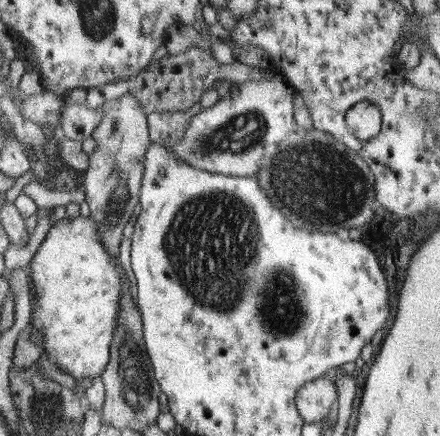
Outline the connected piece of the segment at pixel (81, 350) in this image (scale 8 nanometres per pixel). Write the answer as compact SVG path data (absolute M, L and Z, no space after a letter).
M81 215L75 219L65 217L57 221L28 265L31 267L31 282L35 290L33 314L30 315L33 318L32 332L45 336L42 352L57 365L57 369L71 374L76 380L101 376L111 359L113 331L117 327L117 315L121 315L122 285L116 265L101 245L100 232L95 222L90 216L85 218Z

